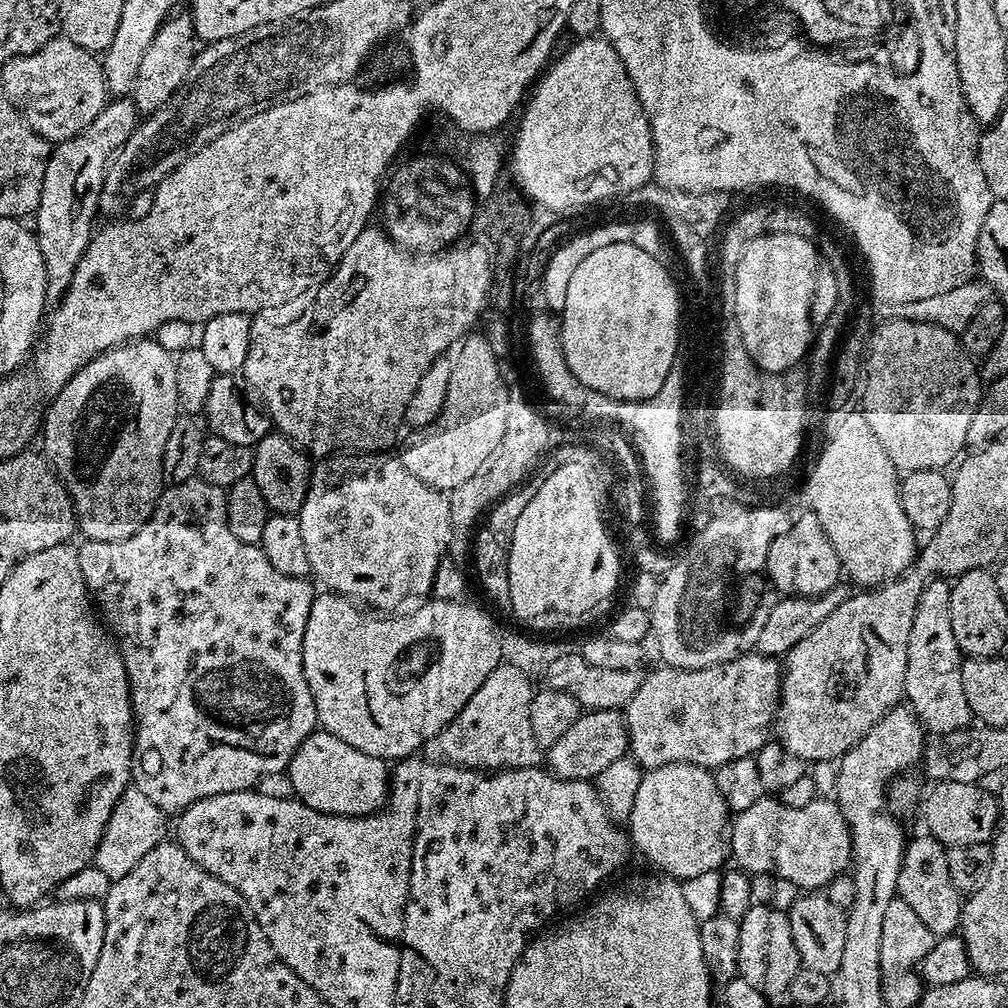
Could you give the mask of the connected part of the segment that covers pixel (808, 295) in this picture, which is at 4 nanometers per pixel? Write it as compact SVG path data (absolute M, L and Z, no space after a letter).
M769 232L756 236L745 246L741 260L734 269L736 289L731 303L736 304L734 319L740 340L750 359L764 372L786 372L807 357L813 343L814 330L826 322L834 309L836 290L834 274L821 256L819 247L809 237L789 232Z

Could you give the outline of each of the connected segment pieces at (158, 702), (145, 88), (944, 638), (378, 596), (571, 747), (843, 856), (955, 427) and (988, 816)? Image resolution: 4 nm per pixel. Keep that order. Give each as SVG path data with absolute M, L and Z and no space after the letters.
M193 478L165 487L150 518L130 538L114 542L85 539L84 544L81 543L78 547L78 566L82 566L84 585L88 588L99 619L120 649L120 657L128 675L134 721L131 783L142 790L142 794L146 794L146 798L150 798L150 802L154 802L154 806L158 806L158 810L165 814L185 812L194 802L210 798L214 794L255 789L256 783L266 778L266 774L285 771L298 746L318 728L314 698L310 694L310 686L306 686L306 674L302 666L302 642L306 634L306 618L310 618L314 591L307 584L307 579L278 574L278 570L274 570L274 566L266 562L266 554L257 545L243 544L241 540L234 538L234 534L230 534L226 518L227 505L225 489Z
M173 15L164 22L139 63L137 84L130 95L136 102L137 113L151 114L165 108L190 74L192 61L198 55L198 37L191 15L180 15Z
M944 578L934 579L924 587L914 610L914 620L910 622L910 634L906 642L903 699L928 734L967 728L974 720L962 690L962 653L954 642L954 630L950 626L951 593L952 584Z
M332 454L321 459L312 469L312 476L308 479L308 493L298 515L302 526L302 543L306 546L306 558L311 575L313 577L316 575L324 583L323 587L327 591L358 599L361 605L366 606L366 598L360 598L361 596L374 596L376 610L397 609L394 607L402 603L411 592L431 593L432 579L442 557L447 553L448 543L452 537L448 496L435 488L426 486L426 482L414 478L414 474L410 474L410 470L402 466L399 455L396 454Z
M588 710L578 717L574 726L570 726L570 730L566 730L566 734L562 734L562 738L558 738L558 742L547 745L546 768L547 771L563 780L587 780L592 782L595 781L598 774L602 774L602 770L606 770L606 766L611 766L614 762L625 759L627 752L628 727L624 724L623 715L619 711L598 710L594 712Z
M762 798L758 802L754 802L754 806L749 806L747 810L735 813L734 819L730 824L730 856L736 859L735 867L743 870L748 874L755 874L757 872L768 872L772 876L778 878L786 878L786 882L790 882L792 887L797 890L820 890L826 885L830 884L832 880L841 875L840 871L849 867L852 859L852 835L848 830L848 824L844 820L844 816L837 807L835 799L832 798L817 798L806 802L806 806L801 808L791 808L785 804L781 804L776 798Z
M898 319L884 320L881 325L868 344L866 340L868 377L862 380L862 411L866 422L870 422L874 438L882 442L882 450L901 473L947 469L947 464L951 465L965 451L970 418L974 418L982 399L982 377L977 365L966 355L957 333L948 332L942 326Z
M934 780L925 783L924 793L919 793L918 808L924 819L927 835L934 837L940 844L954 846L970 846L971 844L988 844L996 831L998 800L979 783L950 782Z

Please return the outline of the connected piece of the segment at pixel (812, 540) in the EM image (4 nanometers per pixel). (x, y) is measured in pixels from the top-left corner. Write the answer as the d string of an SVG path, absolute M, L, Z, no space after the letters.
M804 510L789 523L786 534L774 538L768 551L767 573L773 589L784 596L820 596L841 583L840 559L813 512Z

